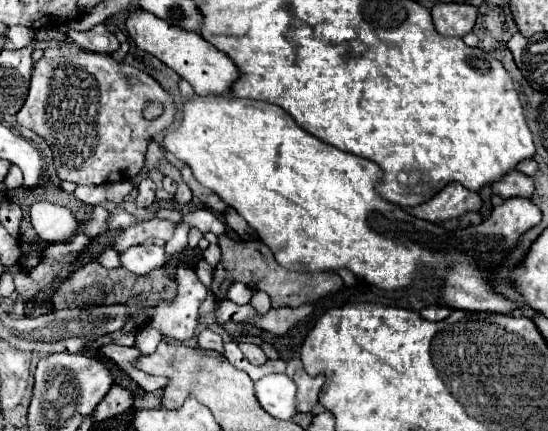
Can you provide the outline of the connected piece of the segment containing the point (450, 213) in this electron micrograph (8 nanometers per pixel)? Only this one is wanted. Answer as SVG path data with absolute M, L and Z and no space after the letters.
M452 182L446 188L442 188L430 202L424 202L414 208L404 208L404 210L430 222L444 222L450 218L458 218L466 212L478 212L480 206L482 200L476 192L466 190L458 182Z

